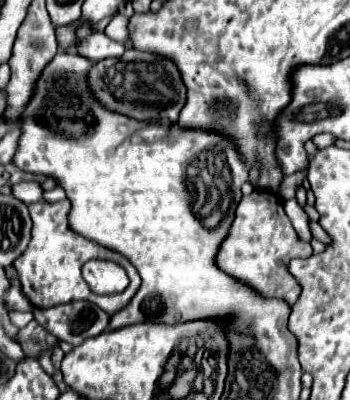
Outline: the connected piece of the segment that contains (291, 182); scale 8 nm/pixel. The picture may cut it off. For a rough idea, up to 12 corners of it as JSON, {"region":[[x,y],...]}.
{"region":[[305,173],[289,175],[281,181],[279,193],[283,199],[295,197],[297,185]]}

